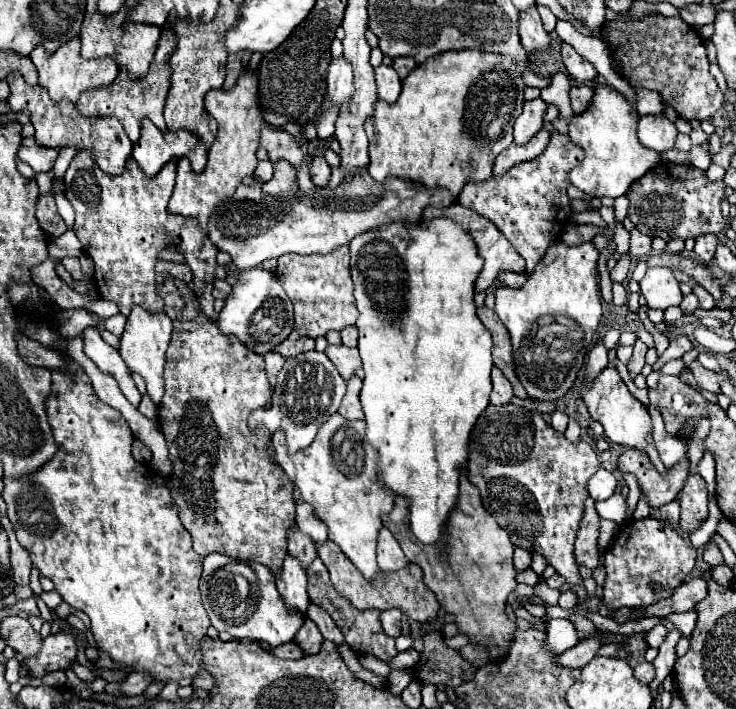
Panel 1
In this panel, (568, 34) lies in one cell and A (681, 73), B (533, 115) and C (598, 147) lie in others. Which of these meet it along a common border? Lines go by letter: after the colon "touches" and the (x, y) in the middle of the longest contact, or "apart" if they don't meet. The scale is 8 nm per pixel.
A: touches (610, 50)
B: apart
C: touches (619, 92)

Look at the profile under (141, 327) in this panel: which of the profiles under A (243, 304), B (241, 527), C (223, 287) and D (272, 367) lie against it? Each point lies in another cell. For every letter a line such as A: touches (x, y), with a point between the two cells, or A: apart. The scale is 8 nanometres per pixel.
A: apart
B: touches (166, 356)
C: apart
D: apart

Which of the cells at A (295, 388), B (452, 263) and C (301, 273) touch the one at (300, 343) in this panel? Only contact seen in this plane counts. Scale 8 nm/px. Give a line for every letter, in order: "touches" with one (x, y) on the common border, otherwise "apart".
A: touches (299, 353)
B: apart
C: touches (304, 335)

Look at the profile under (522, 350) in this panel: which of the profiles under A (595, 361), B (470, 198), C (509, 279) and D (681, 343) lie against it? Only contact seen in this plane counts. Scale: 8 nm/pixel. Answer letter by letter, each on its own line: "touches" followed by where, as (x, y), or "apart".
A: touches (586, 357)
B: touches (543, 257)
C: touches (516, 288)
D: apart

